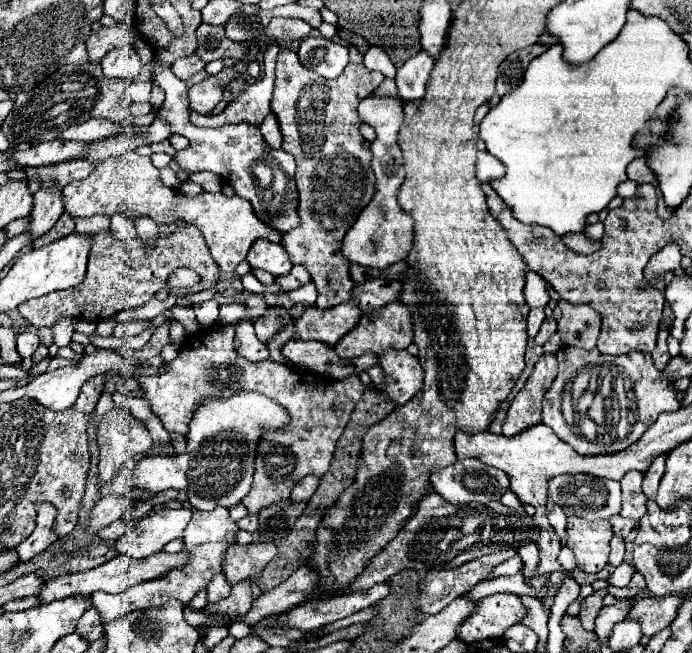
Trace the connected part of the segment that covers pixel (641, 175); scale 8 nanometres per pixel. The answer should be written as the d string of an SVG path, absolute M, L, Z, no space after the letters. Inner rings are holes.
M640 156L632 162L632 180L638 184L650 184L656 190L656 174L652 174L652 170L648 170L648 162L644 162L644 156Z

